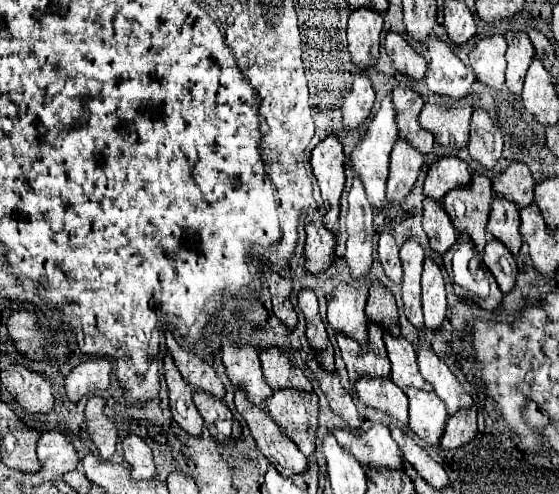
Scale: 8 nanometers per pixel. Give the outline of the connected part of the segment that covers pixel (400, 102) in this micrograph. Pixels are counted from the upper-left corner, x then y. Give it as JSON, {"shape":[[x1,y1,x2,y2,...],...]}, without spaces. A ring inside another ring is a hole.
{"shape":[[400,83,392,91,392,103,396,109,400,137,406,137,406,141,416,145,424,155,428,155,432,151,434,137,432,137,432,133,422,129,418,123,418,115,424,107,424,97,420,93,412,91,408,85]]}

